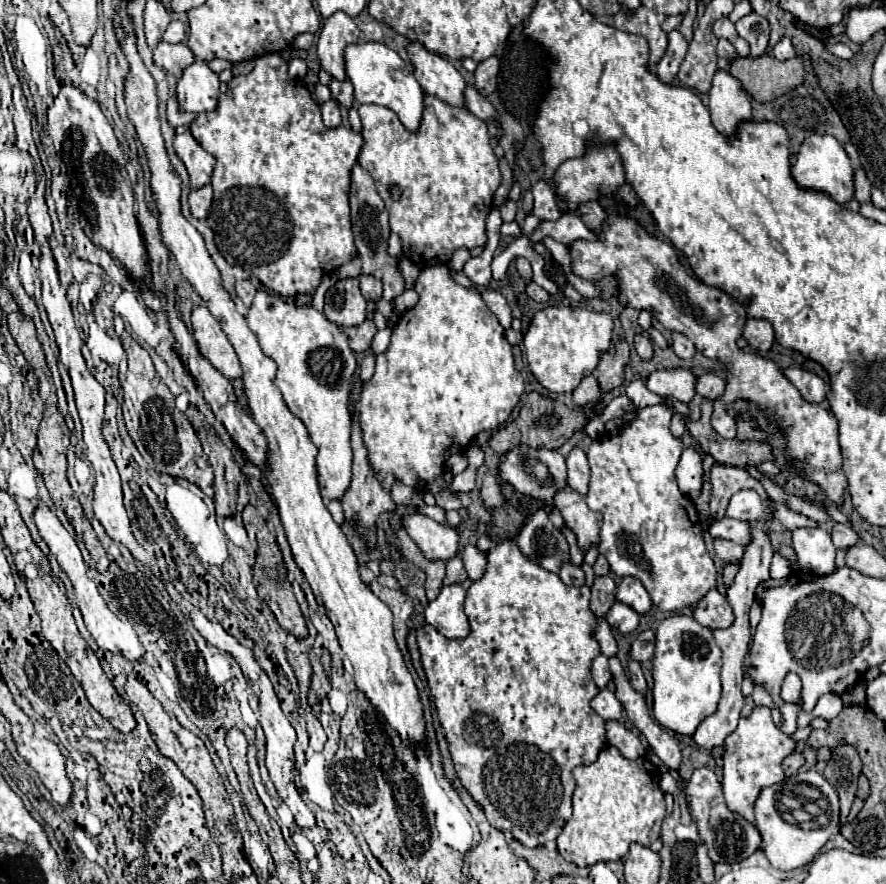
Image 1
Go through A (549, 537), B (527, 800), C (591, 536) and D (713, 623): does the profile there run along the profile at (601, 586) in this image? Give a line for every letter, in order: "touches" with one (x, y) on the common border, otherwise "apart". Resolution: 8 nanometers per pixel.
A: apart
B: touches (589, 605)
C: apart
D: apart

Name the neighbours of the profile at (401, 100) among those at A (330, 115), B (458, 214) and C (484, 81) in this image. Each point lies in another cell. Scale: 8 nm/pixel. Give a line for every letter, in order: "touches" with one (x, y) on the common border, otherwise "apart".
A: apart
B: touches (397, 114)
C: apart

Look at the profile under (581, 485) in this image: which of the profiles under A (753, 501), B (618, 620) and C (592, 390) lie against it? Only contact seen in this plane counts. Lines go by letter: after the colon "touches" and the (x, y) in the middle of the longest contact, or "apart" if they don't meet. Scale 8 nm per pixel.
A: apart
B: apart
C: apart

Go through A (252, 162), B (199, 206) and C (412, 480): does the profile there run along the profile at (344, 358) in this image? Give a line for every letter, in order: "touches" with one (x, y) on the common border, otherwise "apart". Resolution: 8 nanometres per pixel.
A: touches (278, 294)
B: apart
C: touches (348, 410)

